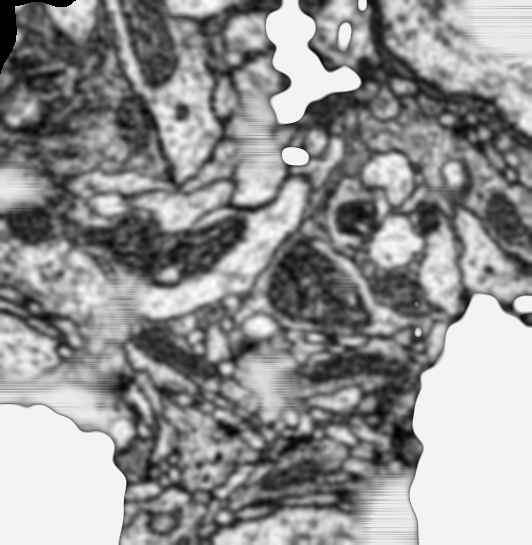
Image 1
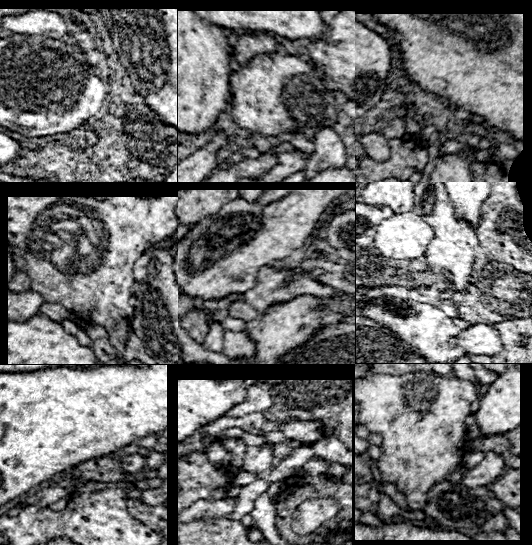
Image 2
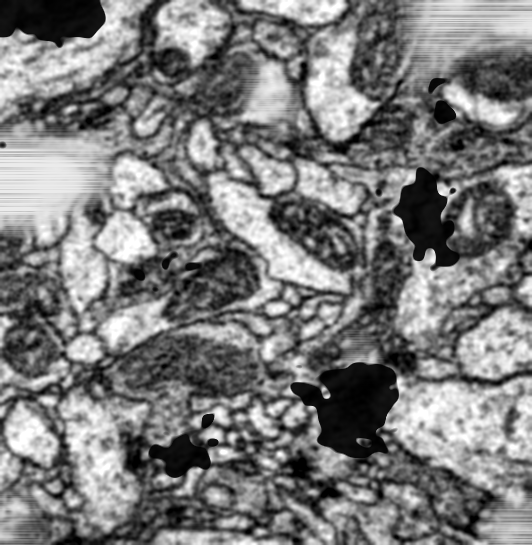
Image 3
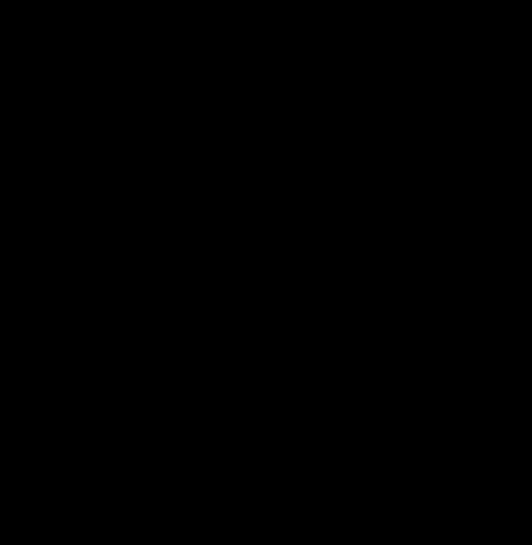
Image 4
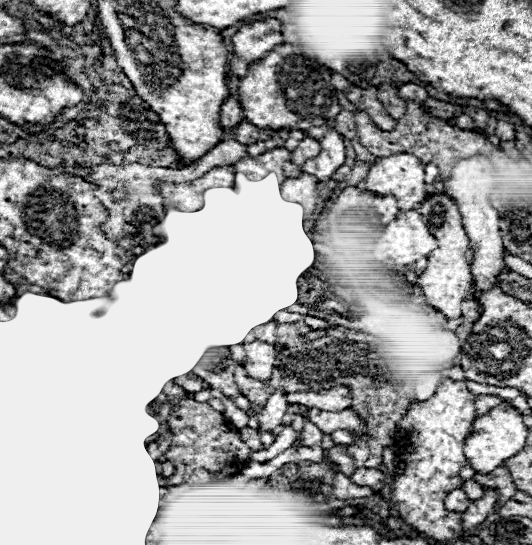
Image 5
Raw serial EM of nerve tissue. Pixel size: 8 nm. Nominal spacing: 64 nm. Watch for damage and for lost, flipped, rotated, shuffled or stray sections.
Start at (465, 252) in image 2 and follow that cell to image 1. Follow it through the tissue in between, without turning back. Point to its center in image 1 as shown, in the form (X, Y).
(440, 277)

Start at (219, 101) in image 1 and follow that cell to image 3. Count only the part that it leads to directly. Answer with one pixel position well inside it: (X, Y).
(301, 122)

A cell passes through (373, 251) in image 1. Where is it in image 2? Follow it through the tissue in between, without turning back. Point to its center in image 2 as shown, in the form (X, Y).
(404, 237)

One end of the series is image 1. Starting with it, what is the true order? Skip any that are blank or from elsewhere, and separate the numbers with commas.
1, 5, 3, 2

